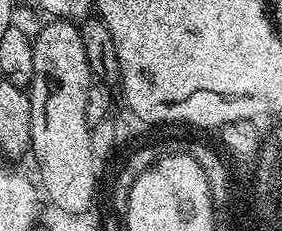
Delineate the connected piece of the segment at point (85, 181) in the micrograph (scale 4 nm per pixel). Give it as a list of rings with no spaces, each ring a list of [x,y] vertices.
[[[50,19],[33,38],[34,77],[28,86],[30,102],[32,103],[32,139],[30,153],[38,164],[38,177],[41,192],[50,199],[62,213],[82,213],[94,201],[94,184],[96,178],[92,173],[92,144],[86,145],[86,120],[84,111],[88,107],[88,91],[92,84],[92,72],[88,58],[81,43],[79,26],[70,19]]]

